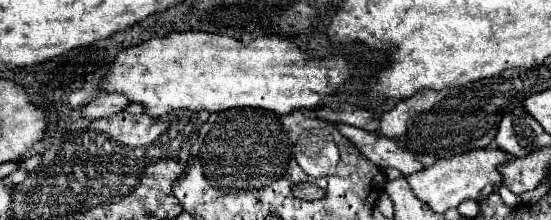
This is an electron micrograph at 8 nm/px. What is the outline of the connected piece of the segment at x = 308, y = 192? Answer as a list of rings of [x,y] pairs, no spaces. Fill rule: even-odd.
[[[301,184],[301,186],[295,186],[295,196],[305,200],[315,200],[315,198],[323,198],[325,190],[315,184]]]

